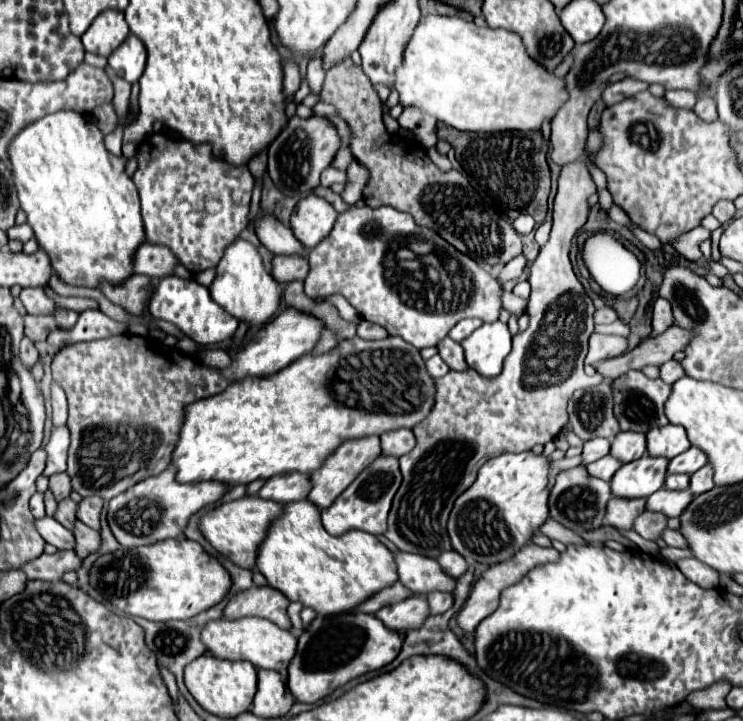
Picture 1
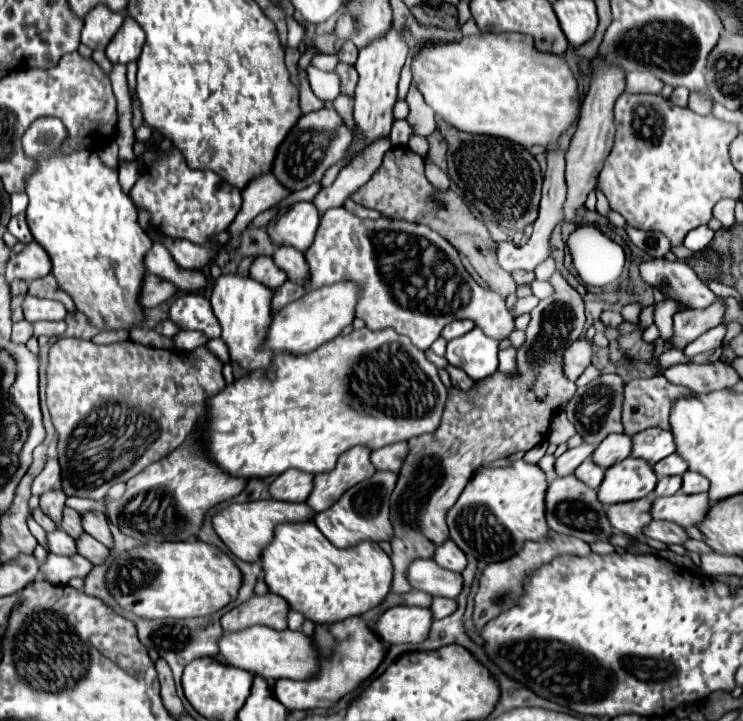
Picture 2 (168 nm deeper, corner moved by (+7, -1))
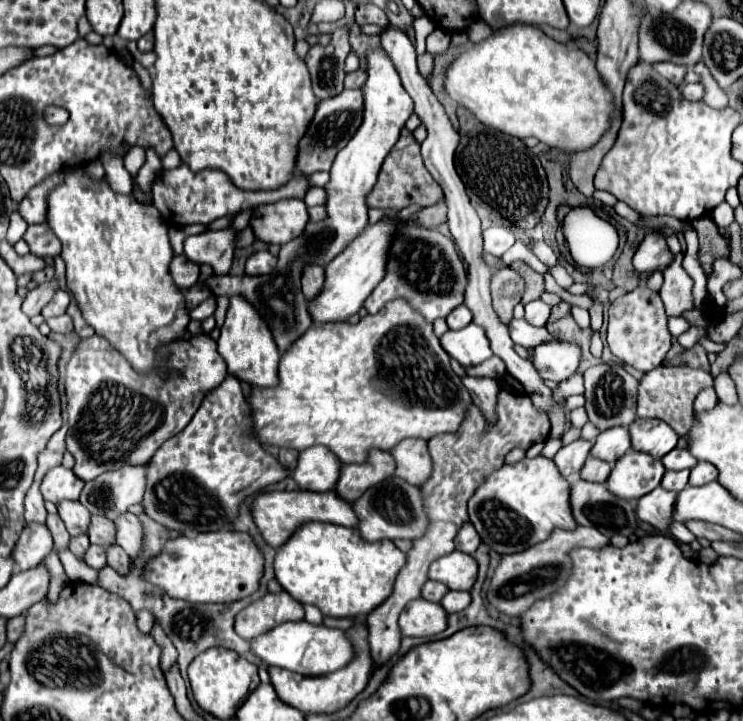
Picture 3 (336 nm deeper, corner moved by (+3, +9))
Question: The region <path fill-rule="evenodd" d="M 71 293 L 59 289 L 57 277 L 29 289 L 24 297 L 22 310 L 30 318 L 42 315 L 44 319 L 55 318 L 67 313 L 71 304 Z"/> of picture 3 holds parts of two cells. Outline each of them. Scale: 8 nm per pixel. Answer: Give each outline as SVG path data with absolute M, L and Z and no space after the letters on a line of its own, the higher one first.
M53 277L47 280L47 282L36 285L34 289L29 289L22 304L24 314L30 318L41 315L42 309L52 301L52 297L56 295L58 289L59 281L57 277Z
M58 289L56 291L56 295L52 297L52 301L50 301L50 303L42 309L41 315L44 319L64 315L64 313L67 313L67 309L71 304L71 299L72 297L69 291Z

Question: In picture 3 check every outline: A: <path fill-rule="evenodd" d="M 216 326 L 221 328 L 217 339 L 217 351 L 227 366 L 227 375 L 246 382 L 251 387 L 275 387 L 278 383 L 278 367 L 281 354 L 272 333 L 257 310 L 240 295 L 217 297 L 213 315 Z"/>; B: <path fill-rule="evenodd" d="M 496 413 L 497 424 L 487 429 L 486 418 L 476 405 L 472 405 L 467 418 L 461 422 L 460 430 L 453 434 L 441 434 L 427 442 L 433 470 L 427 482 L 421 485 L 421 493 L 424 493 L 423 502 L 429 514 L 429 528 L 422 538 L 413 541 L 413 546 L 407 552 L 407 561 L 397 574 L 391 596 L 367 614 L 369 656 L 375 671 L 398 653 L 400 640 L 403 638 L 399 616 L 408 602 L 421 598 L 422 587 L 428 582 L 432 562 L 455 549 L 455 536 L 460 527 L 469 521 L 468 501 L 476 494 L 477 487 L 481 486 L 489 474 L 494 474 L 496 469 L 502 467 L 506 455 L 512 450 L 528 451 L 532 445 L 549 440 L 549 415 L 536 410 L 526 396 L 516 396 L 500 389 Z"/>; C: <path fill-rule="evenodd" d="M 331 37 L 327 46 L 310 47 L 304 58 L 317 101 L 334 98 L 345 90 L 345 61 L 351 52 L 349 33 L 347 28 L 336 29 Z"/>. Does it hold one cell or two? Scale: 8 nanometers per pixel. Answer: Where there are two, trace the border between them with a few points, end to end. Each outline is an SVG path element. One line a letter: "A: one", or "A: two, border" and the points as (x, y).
A: two, border (229, 297), (228, 307), (221, 327)
B: one
C: one

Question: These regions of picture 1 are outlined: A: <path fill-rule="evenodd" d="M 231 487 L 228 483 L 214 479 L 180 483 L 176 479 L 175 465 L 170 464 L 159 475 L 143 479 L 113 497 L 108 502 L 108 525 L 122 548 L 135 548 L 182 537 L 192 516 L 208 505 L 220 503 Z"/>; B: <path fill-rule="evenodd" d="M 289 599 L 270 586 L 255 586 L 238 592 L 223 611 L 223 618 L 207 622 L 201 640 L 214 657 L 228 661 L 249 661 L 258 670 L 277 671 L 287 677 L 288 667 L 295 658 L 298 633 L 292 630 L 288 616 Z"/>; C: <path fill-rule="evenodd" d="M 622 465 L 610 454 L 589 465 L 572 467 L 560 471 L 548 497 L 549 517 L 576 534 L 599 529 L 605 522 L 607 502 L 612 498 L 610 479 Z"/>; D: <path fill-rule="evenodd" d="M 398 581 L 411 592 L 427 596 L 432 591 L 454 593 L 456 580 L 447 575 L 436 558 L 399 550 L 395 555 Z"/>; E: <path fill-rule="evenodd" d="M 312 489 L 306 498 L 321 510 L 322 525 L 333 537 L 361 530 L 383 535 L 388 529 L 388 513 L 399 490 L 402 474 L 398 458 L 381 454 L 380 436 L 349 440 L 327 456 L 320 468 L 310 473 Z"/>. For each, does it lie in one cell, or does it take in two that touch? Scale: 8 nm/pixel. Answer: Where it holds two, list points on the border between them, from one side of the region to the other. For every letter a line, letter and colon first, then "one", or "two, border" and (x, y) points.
A: one
B: two, border (223, 618), (236, 619), (243, 616), (260, 616), (268, 618), (281, 628), (291, 630)
C: two, border (586, 466), (588, 474), (609, 482)
D: one
E: two, border (381, 455), (377, 456), (328, 507), (321, 511)

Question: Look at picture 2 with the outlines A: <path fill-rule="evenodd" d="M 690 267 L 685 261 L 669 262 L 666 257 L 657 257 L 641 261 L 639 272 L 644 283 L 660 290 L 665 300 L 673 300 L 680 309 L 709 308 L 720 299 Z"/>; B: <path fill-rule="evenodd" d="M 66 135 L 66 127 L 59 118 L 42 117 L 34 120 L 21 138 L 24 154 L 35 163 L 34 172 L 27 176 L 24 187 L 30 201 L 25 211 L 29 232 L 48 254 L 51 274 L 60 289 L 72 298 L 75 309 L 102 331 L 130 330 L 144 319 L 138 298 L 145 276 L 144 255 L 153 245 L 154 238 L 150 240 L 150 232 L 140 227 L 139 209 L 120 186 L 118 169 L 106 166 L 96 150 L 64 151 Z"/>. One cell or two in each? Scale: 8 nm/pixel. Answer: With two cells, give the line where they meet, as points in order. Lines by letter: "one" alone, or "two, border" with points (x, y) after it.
A: one
B: one

